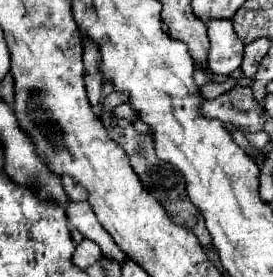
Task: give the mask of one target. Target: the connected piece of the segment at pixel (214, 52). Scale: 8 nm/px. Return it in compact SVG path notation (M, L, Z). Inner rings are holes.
M224 18L208 22L208 38L208 70L212 74L232 74L242 64L244 56L244 42L234 32L232 22L226 22Z

